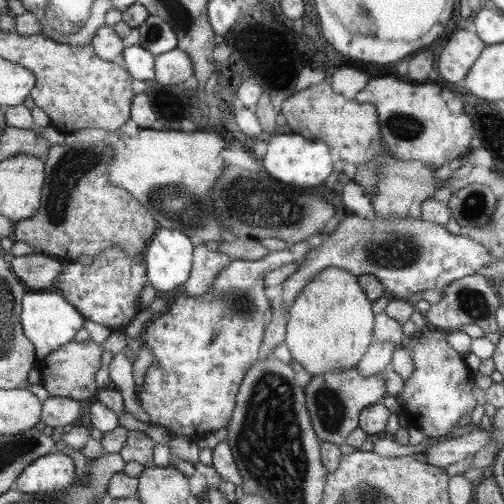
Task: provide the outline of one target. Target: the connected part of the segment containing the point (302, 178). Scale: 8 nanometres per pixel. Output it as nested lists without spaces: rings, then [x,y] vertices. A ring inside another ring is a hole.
[[[280,134],[274,136],[267,145],[268,149],[264,156],[264,168],[266,172],[272,172],[278,180],[294,186],[318,186],[332,174],[332,158],[330,150],[324,142],[308,142],[306,138],[298,134]]]

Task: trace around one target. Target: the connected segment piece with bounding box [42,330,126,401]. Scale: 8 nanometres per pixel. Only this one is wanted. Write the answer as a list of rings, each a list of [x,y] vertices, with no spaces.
[[[122,330],[115,331],[102,344],[92,340],[77,342],[76,340],[70,344],[64,345],[60,350],[52,352],[45,359],[46,367],[42,371],[44,380],[42,384],[51,394],[51,397],[68,397],[78,401],[86,401],[88,398],[97,397],[102,390],[96,382],[98,372],[102,370],[102,360],[104,360],[104,352],[112,352],[115,355],[126,345],[126,333]]]

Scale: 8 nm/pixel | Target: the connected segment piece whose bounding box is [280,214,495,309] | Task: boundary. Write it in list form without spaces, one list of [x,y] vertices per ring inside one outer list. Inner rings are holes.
[[[350,214],[331,228],[320,246],[307,252],[299,270],[282,283],[280,301],[284,302],[284,308],[290,309],[303,288],[328,267],[341,268],[356,276],[377,276],[390,294],[393,292],[394,296],[404,298],[414,292],[445,288],[455,280],[476,273],[494,258],[483,244],[451,234],[445,225],[421,218],[375,217],[369,220]]]

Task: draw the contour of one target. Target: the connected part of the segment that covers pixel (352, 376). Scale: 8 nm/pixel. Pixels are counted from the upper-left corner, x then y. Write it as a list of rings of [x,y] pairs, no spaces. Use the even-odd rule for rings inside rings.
[[[358,369],[326,372],[313,376],[305,388],[305,400],[311,414],[311,424],[321,442],[343,446],[346,438],[359,428],[362,412],[374,404],[381,403],[386,394],[387,381],[382,375],[365,377]]]

